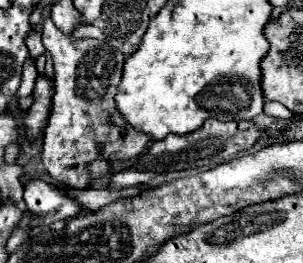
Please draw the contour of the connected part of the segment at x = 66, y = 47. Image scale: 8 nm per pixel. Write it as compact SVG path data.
M50 17L42 23L42 43L54 63L56 93L48 125L44 129L40 157L54 181L66 183L72 189L86 189L92 183L86 171L90 161L138 157L150 143L150 137L132 129L132 125L126 123L116 109L114 95L118 91L124 65L124 55L120 51L96 39L72 39L70 35L60 33Z

